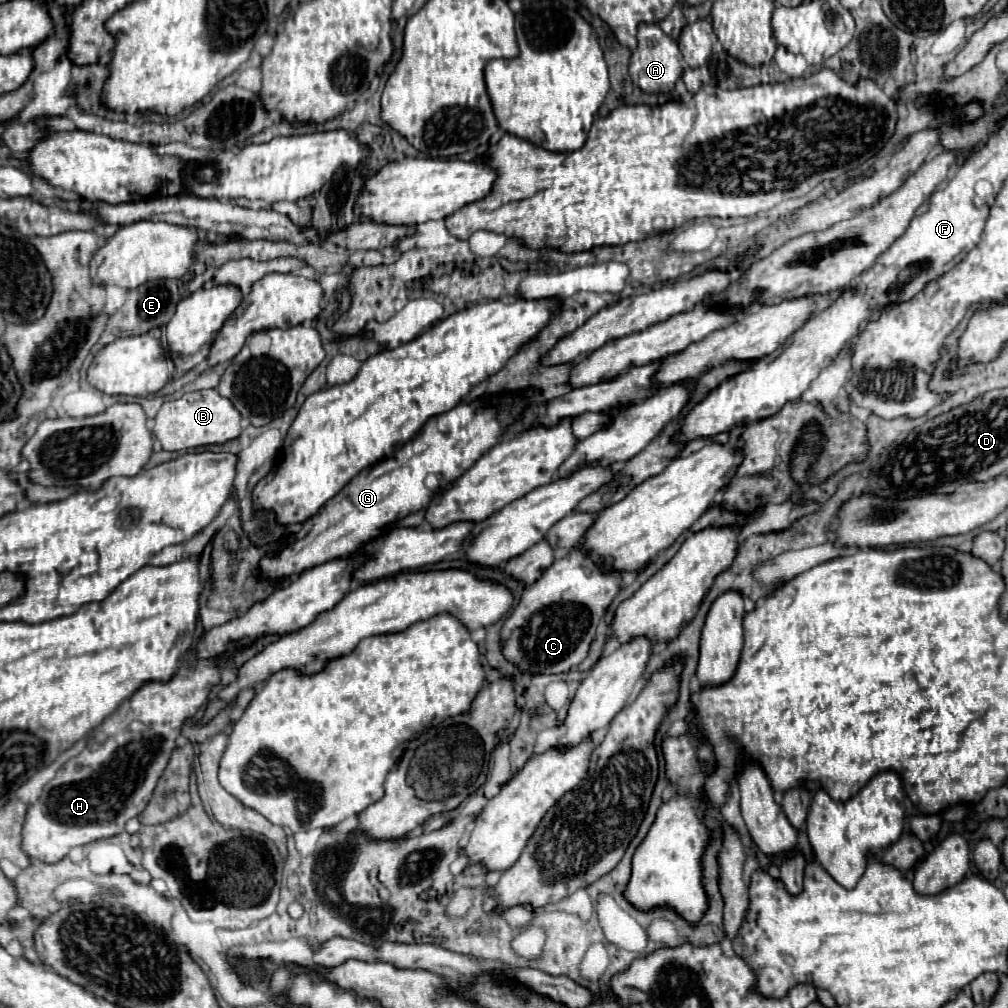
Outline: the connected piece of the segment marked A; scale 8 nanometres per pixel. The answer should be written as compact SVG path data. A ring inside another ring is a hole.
M642 23L642 25L638 25L638 47L632 51L630 77L634 79L636 85L642 87L642 91L656 93L656 91L672 89L676 79L682 75L682 67L680 67L678 59L680 59L680 51L678 51L676 43L672 39L668 39L666 33L662 33L662 29L656 23ZM650 41L654 43L652 49L646 47Z

